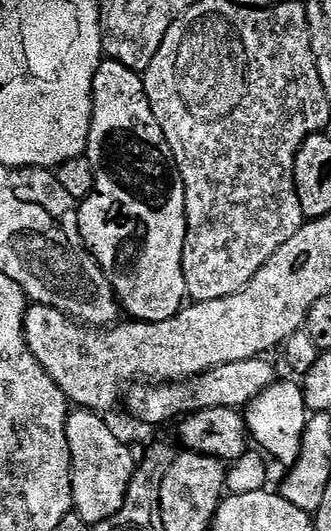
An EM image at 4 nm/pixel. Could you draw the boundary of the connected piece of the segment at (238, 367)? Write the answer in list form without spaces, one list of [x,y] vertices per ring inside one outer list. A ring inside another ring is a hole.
[[[265,357],[235,361],[219,365],[213,371],[204,371],[193,379],[183,379],[176,383],[137,385],[128,392],[129,411],[141,423],[169,423],[180,420],[188,413],[215,409],[216,407],[248,408],[272,383],[278,382],[279,375]]]

